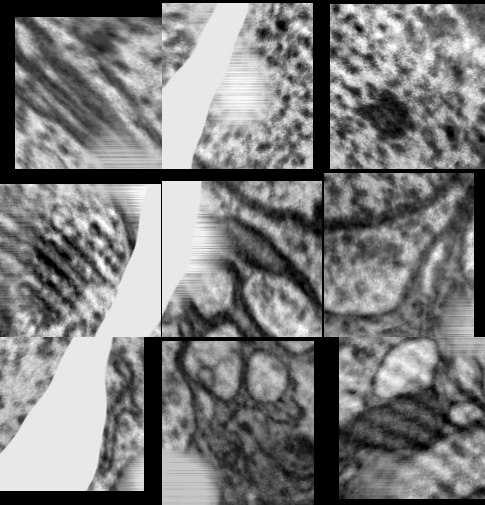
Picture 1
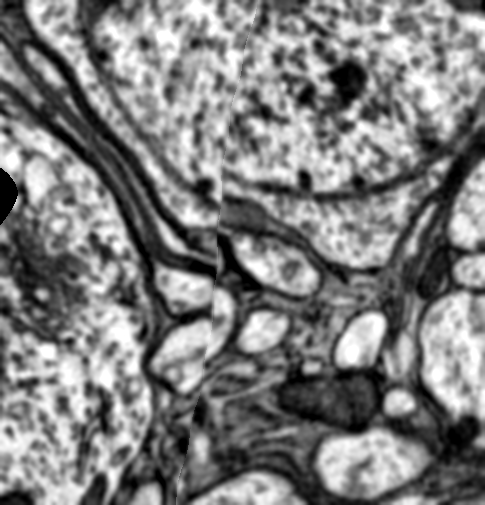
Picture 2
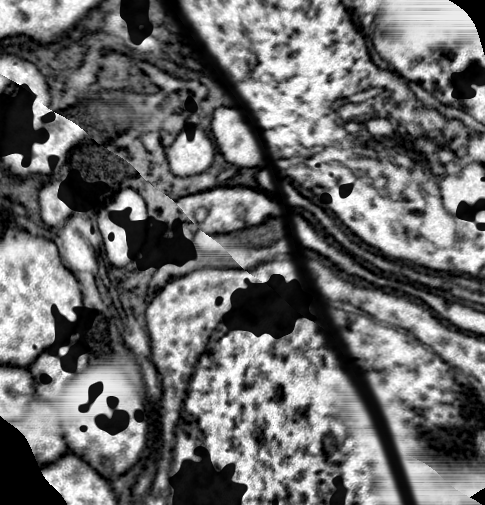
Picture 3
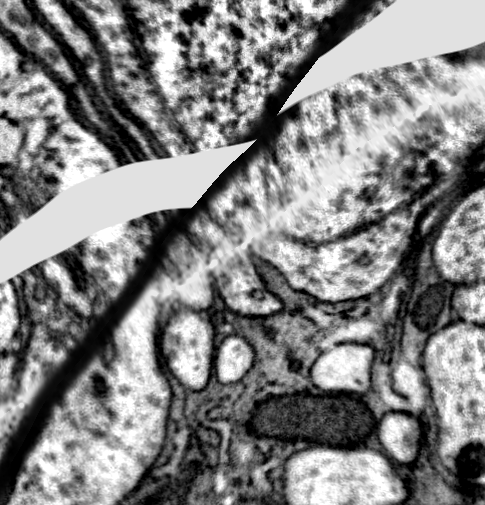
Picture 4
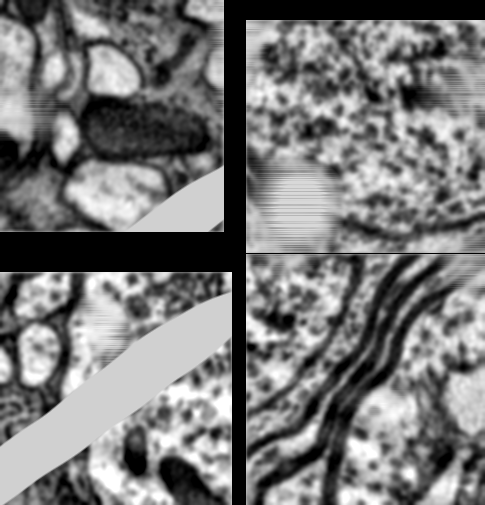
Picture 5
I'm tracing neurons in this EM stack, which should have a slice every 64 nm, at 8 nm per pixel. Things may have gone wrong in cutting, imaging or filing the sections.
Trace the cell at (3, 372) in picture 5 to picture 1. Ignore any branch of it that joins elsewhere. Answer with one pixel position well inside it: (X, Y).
(267, 377)

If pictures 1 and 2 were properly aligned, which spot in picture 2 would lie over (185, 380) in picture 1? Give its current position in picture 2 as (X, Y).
(149, 379)

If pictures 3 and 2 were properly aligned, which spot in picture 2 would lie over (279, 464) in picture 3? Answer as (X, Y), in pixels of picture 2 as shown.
(344, 35)

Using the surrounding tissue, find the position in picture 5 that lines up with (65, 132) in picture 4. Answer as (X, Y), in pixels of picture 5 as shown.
(398, 384)

